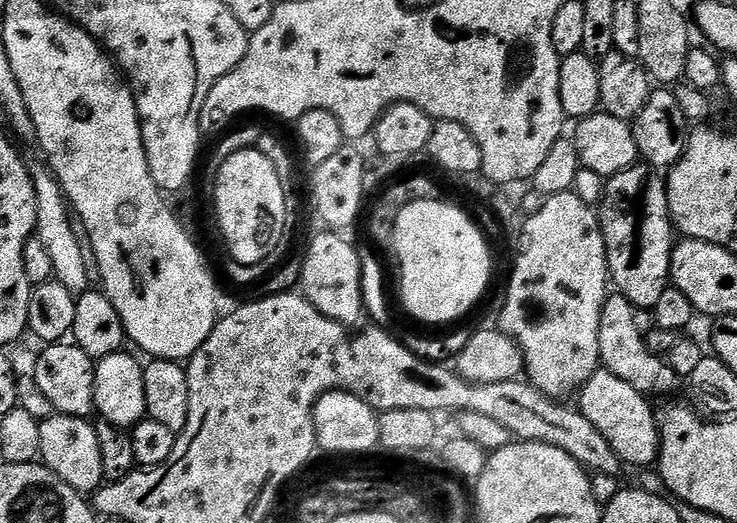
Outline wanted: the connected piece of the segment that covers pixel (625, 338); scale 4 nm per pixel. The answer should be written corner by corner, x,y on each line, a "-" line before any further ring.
609,295
602,306
598,322
598,354
603,371
630,382
634,390
643,392
649,398
668,396
676,388
678,377
676,371
668,365
667,359
652,356
648,349
645,333
638,330
636,314
638,309
625,296

